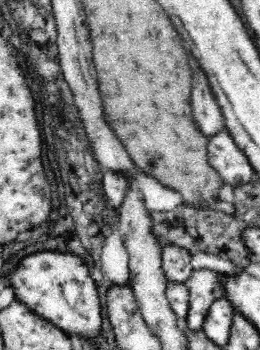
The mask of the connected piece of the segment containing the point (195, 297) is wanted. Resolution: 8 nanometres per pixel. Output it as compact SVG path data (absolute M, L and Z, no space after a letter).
M200 269L194 270L184 283L189 289L187 326L194 332L203 332L202 326L211 304L217 299L225 299L225 281L215 271Z

